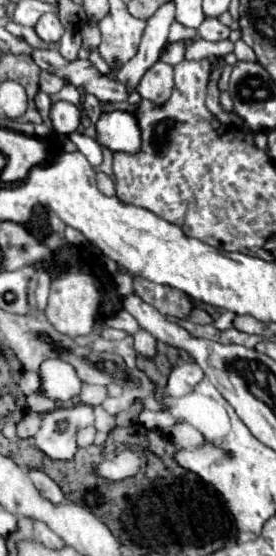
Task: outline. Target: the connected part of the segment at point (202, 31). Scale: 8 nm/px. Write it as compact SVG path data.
M207 17L203 23L201 23L201 27L199 27L199 37L201 39L205 39L205 41L225 41L227 37L229 37L229 27L225 27L225 25L221 25L219 23L219 19L215 19L215 17Z

